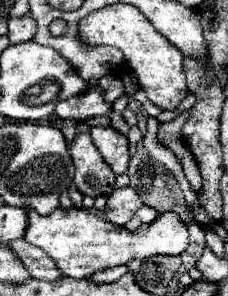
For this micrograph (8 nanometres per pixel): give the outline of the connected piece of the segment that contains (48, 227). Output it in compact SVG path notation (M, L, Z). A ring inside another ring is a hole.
M58 207L52 215L42 217L36 211L28 211L28 229L24 239L44 249L58 265L58 269L72 279L92 277L96 271L118 267L130 259L144 259L152 255L180 255L188 247L188 229L176 213L162 213L152 223L142 225L136 231L116 227L86 209L64 211Z

